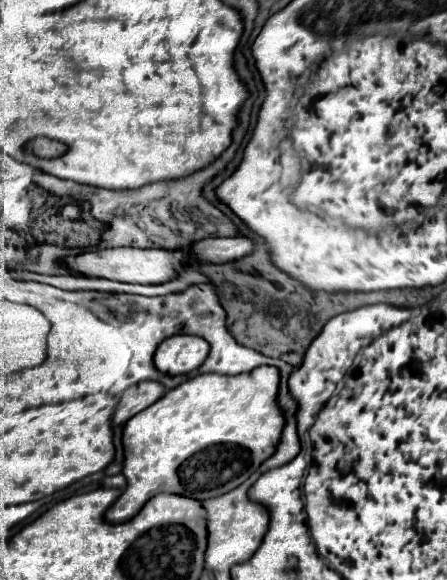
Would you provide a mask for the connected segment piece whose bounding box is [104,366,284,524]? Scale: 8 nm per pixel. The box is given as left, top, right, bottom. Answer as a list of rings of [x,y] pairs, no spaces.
[[[260,366],[244,374],[222,376],[222,374],[196,374],[188,378],[174,390],[166,392],[158,402],[154,402],[148,410],[142,410],[134,418],[130,418],[124,426],[122,444],[124,444],[124,466],[122,474],[126,476],[126,490],[122,496],[106,510],[104,520],[108,524],[120,524],[138,514],[138,510],[160,492],[180,494],[186,498],[194,498],[204,502],[208,498],[216,498],[234,490],[250,474],[258,470],[258,466],[270,458],[280,442],[280,434],[284,428],[282,410],[276,404],[278,394],[278,368]]]

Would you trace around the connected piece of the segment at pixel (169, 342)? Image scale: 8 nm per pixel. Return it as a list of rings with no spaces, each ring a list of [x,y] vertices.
[[[170,336],[158,346],[154,354],[154,366],[158,372],[168,376],[190,374],[202,366],[208,352],[210,346],[200,336]]]

